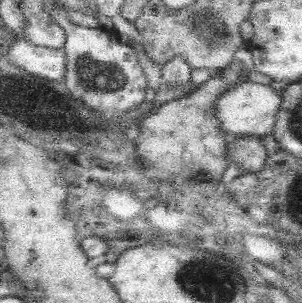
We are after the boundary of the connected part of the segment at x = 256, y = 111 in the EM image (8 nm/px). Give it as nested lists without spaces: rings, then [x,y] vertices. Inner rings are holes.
[[[244,82],[238,84],[236,88],[226,90],[226,94],[222,94],[216,100],[216,118],[222,124],[222,132],[228,136],[236,136],[236,140],[242,140],[246,136],[270,136],[274,134],[274,126],[278,124],[278,114],[282,108],[282,92],[272,88],[272,86],[264,86],[264,84],[256,84],[256,82]]]

